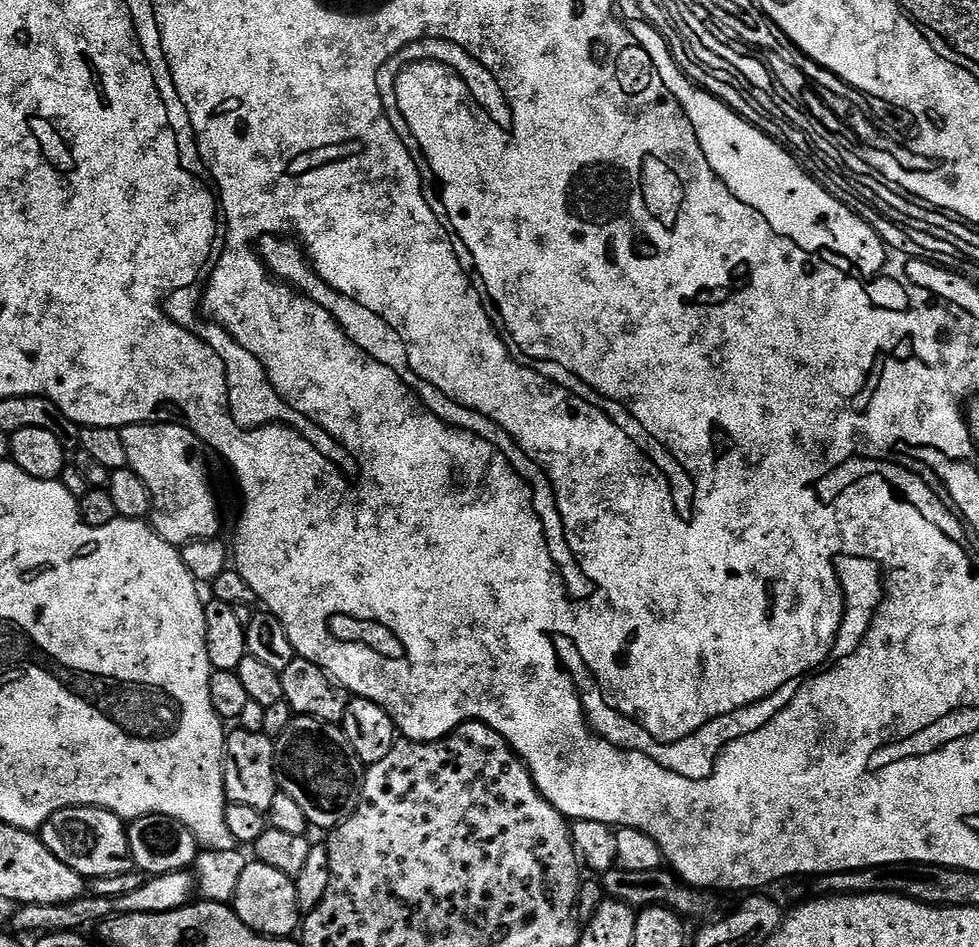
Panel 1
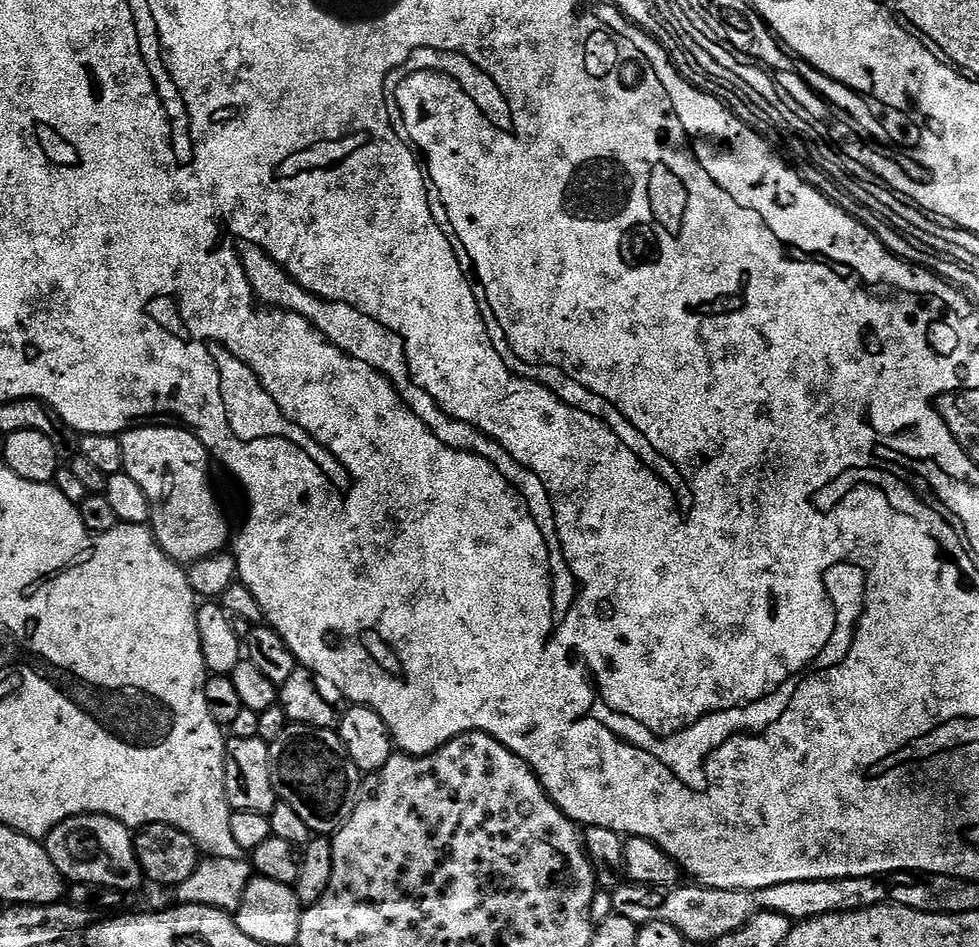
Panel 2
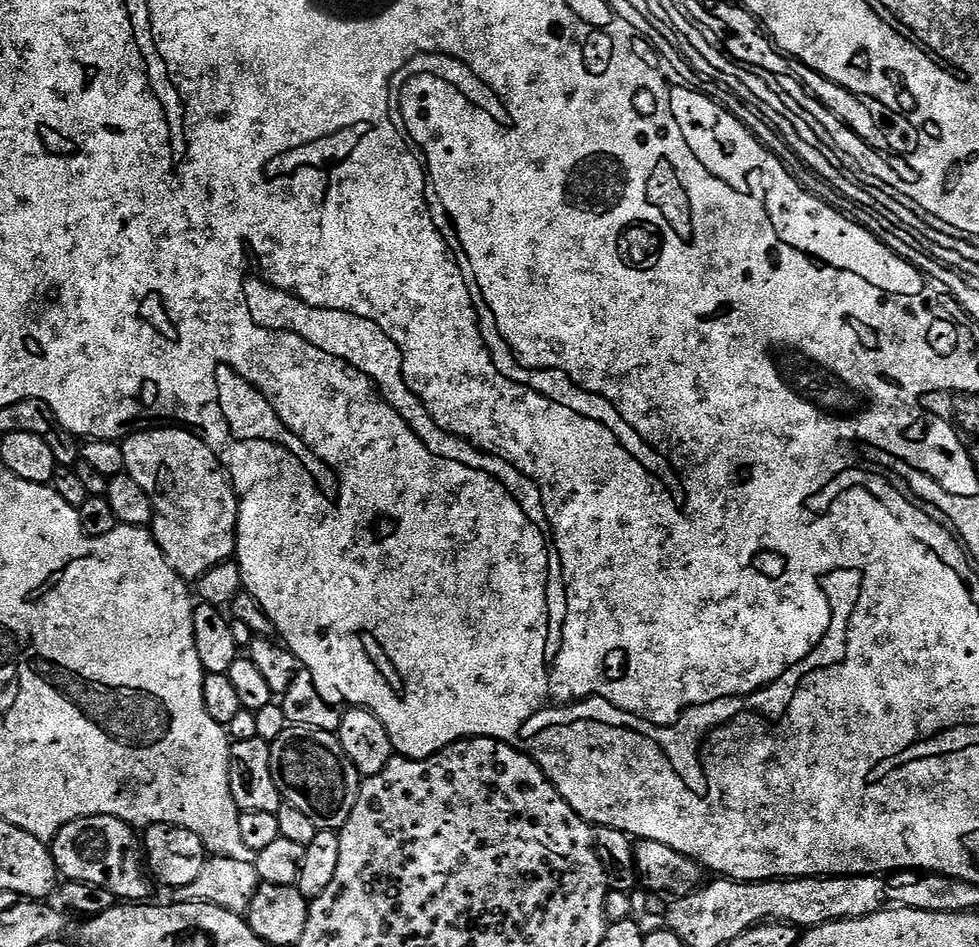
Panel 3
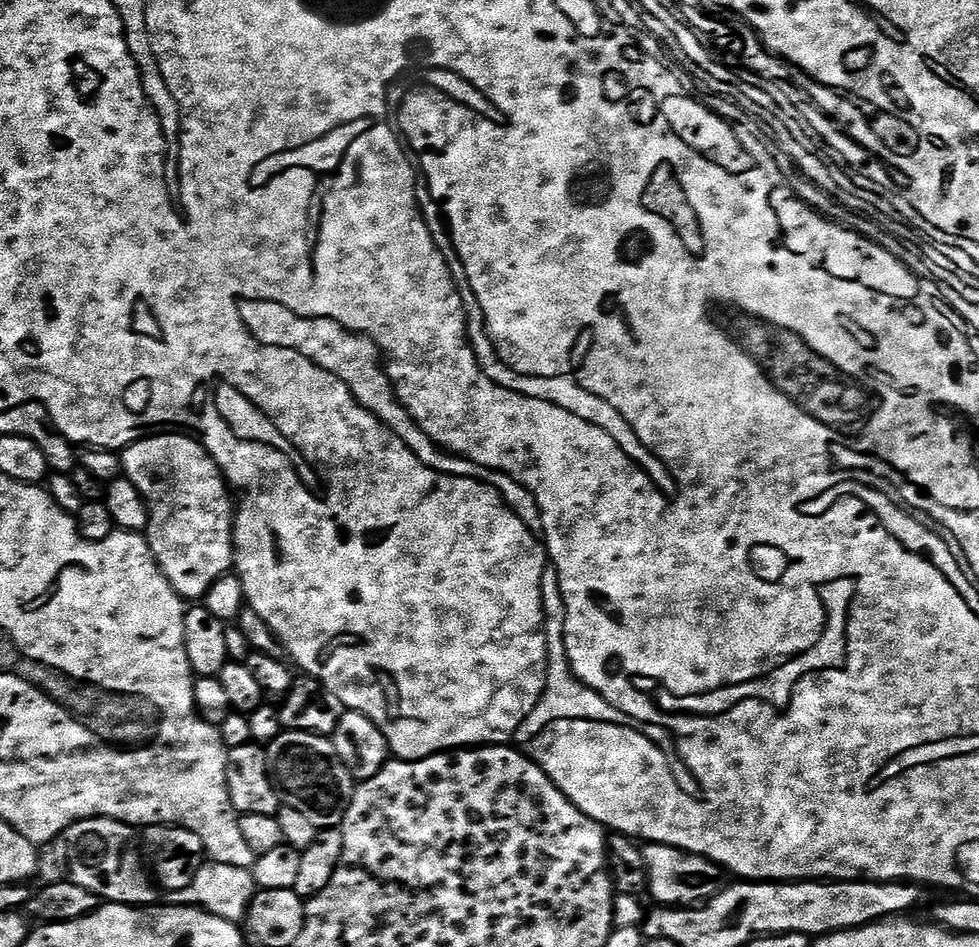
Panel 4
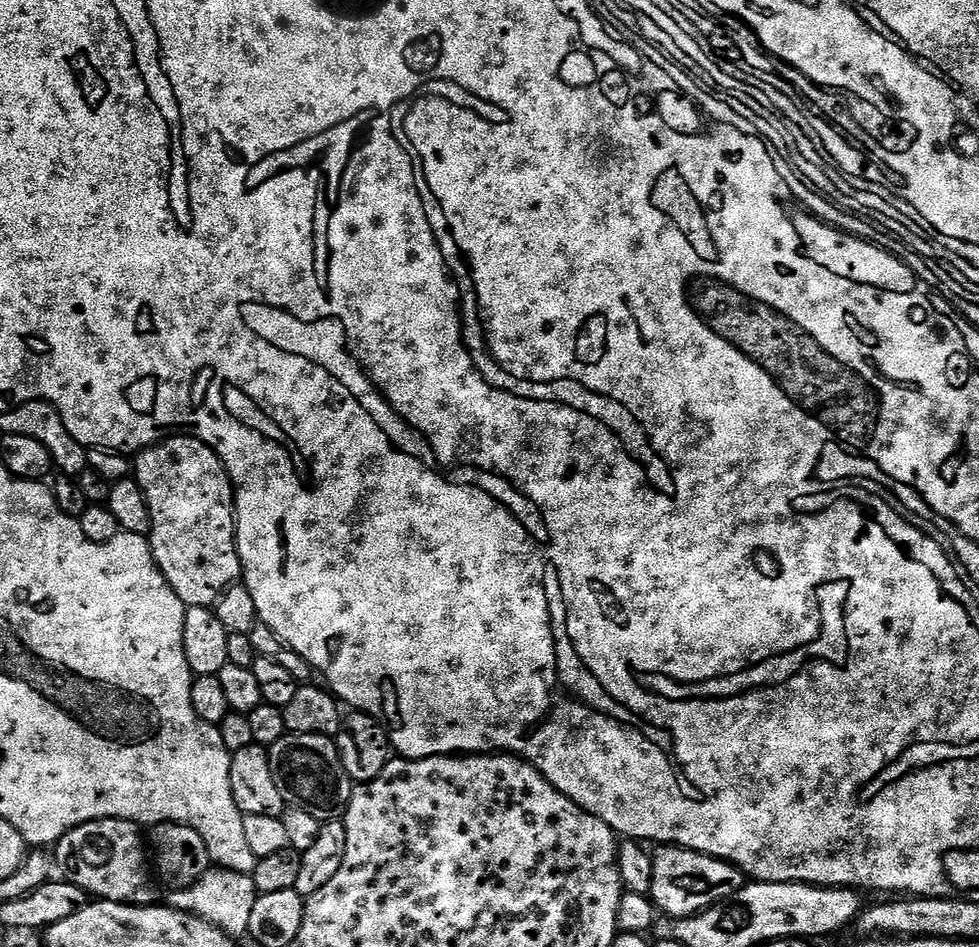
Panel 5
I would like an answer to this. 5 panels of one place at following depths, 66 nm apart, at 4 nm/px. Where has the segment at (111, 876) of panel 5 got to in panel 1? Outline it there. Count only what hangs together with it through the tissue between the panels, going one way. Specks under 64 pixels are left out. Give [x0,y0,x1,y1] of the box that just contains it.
[38,808,133,878]

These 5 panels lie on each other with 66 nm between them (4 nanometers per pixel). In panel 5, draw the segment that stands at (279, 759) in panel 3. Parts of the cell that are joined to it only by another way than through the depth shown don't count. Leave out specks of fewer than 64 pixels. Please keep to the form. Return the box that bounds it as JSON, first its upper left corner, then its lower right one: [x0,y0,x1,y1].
[268,734,354,822]

